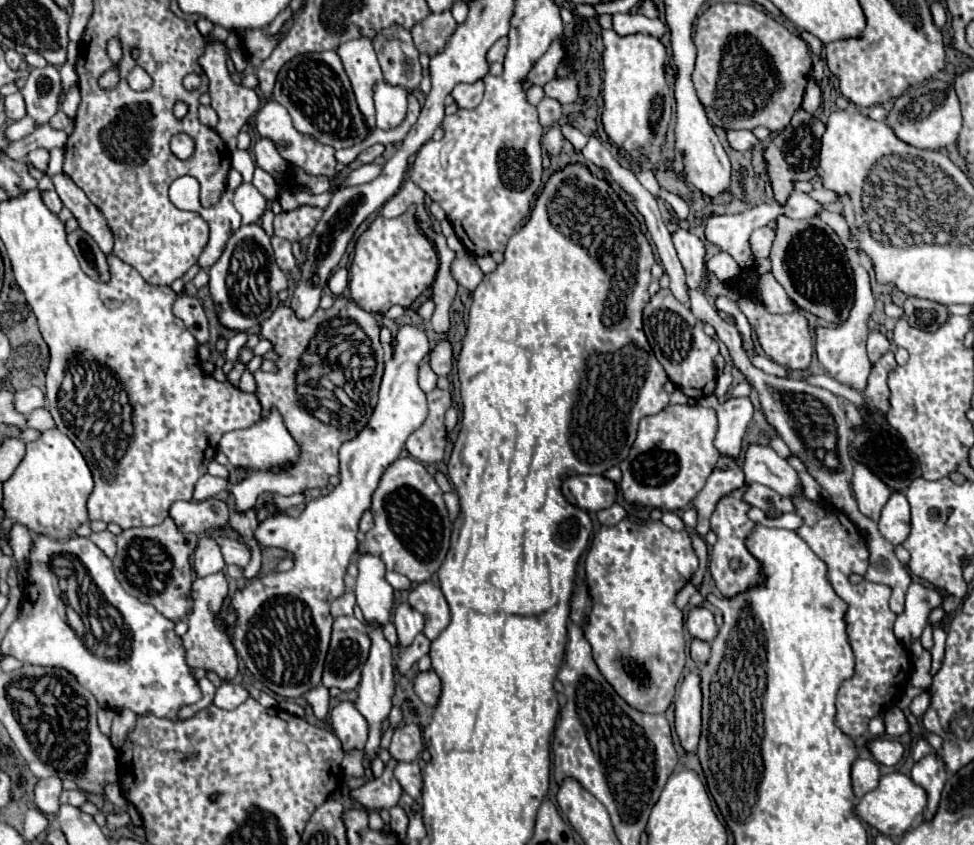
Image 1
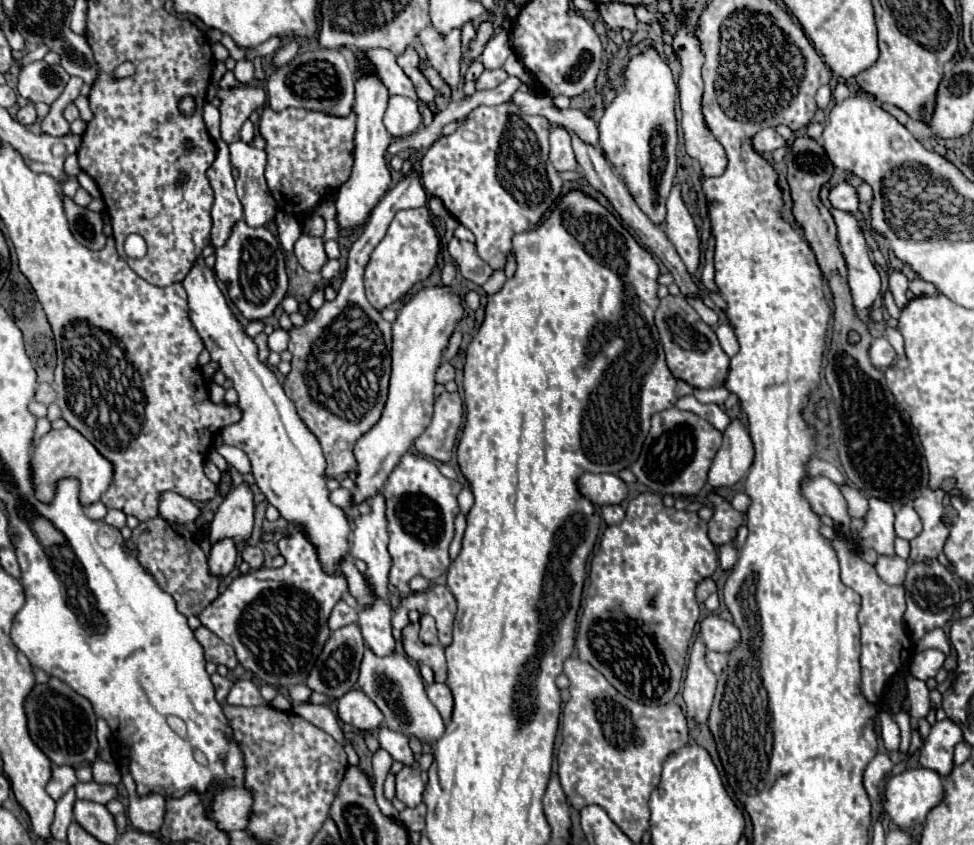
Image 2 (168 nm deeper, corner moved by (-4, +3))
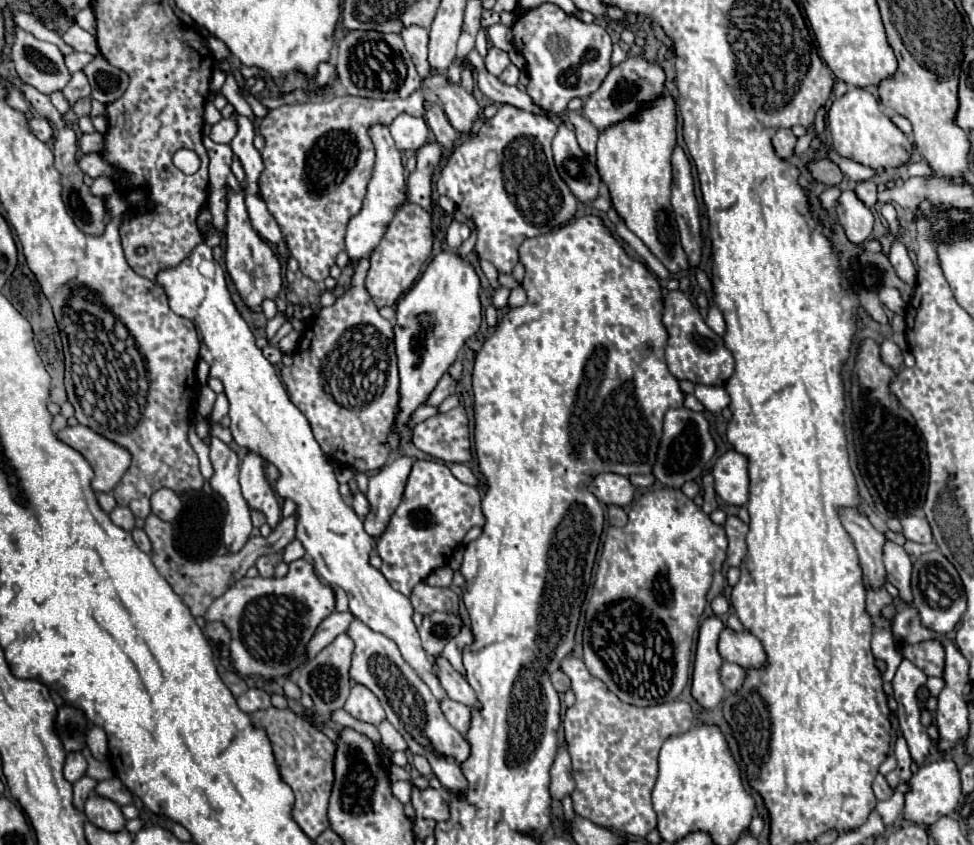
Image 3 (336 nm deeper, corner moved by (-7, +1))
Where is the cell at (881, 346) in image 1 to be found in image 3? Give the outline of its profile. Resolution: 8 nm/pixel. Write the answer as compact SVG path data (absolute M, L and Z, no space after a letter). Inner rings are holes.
M885 340L881 344L881 360L891 366L893 370L901 370L903 368L903 354L899 350L899 346L893 340Z

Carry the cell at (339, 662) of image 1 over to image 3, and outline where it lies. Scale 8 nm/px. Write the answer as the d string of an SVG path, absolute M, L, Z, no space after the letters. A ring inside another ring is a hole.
M347 634L337 636L321 654L317 654L313 660L309 660L301 670L297 678L297 686L309 694L315 702L313 710L313 722L323 724L329 720L329 714L337 708L343 708L347 696L349 696L349 666L351 666L351 654L353 654L353 640Z

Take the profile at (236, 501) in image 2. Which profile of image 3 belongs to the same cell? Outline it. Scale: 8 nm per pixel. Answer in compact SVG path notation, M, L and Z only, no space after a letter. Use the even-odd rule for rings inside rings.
M249 452L241 460L239 482L241 482L243 498L247 500L249 508L261 510L269 526L276 527L280 521L281 510L275 492L271 488L271 482L265 478L265 470L263 470L265 464L267 460L261 458L261 454Z

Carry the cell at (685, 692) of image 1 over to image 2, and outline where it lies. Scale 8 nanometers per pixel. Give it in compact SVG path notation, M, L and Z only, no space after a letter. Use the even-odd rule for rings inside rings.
M700 640L694 642L690 652L690 664L684 680L684 702L686 714L698 726L706 724L708 712L712 706L714 690L716 690L716 676L704 662L704 644Z

